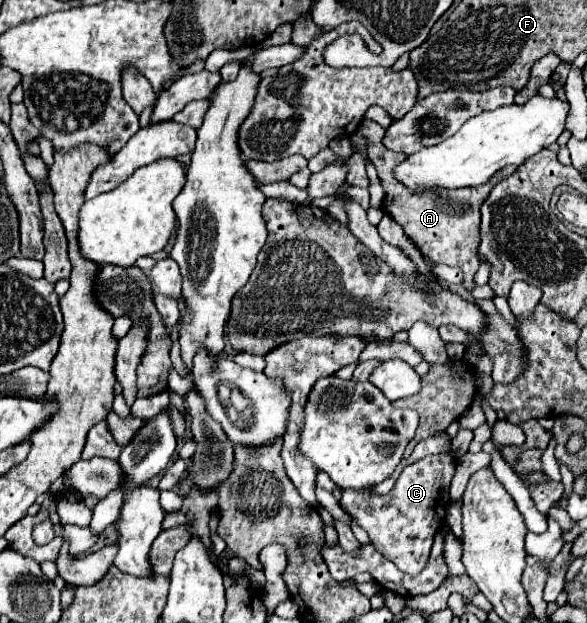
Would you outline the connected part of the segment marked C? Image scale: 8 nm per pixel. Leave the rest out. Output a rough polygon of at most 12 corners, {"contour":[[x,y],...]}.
{"contour":[[455,460],[409,464],[385,496],[341,504],[401,572],[419,574],[445,524]]}

